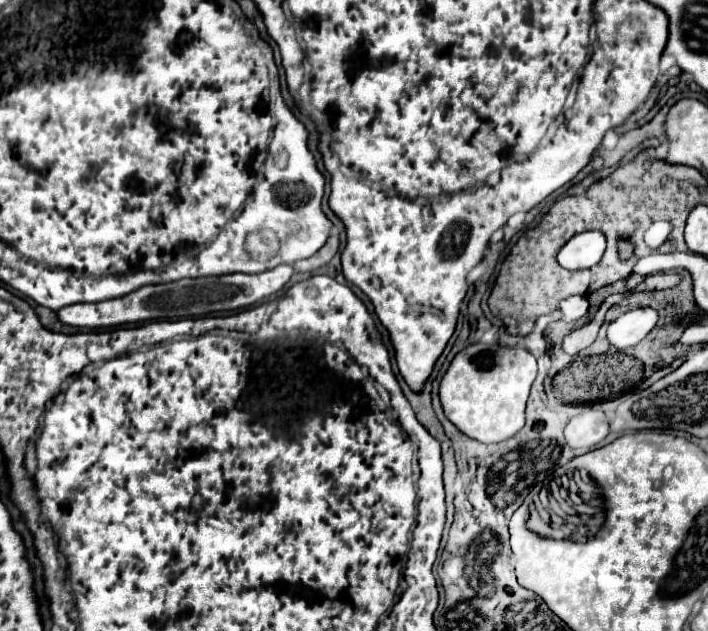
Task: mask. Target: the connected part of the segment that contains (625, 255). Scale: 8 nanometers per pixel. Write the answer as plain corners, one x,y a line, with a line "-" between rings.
622,236
622,240
618,242
618,254
620,254
622,260
632,258
632,254
634,254
634,242
630,240
630,236

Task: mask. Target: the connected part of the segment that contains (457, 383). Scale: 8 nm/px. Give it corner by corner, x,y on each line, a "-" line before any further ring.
476,342
454,356
440,382
440,402
446,418
466,436
482,444
504,442
524,428
524,410
534,378
536,360
526,348

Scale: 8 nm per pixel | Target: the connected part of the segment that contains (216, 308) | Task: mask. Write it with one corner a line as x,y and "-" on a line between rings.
290,264
276,266
274,270
266,270
260,274
224,274
224,276
206,276
206,278
182,278
168,284
152,284
142,286
126,296
96,302
96,304
70,304
56,312
58,320
76,326
76,328
112,328
122,324
136,324
148,320
178,320
188,316
202,316
210,312
226,312
226,310
240,310
270,298
272,294
280,292
294,268

